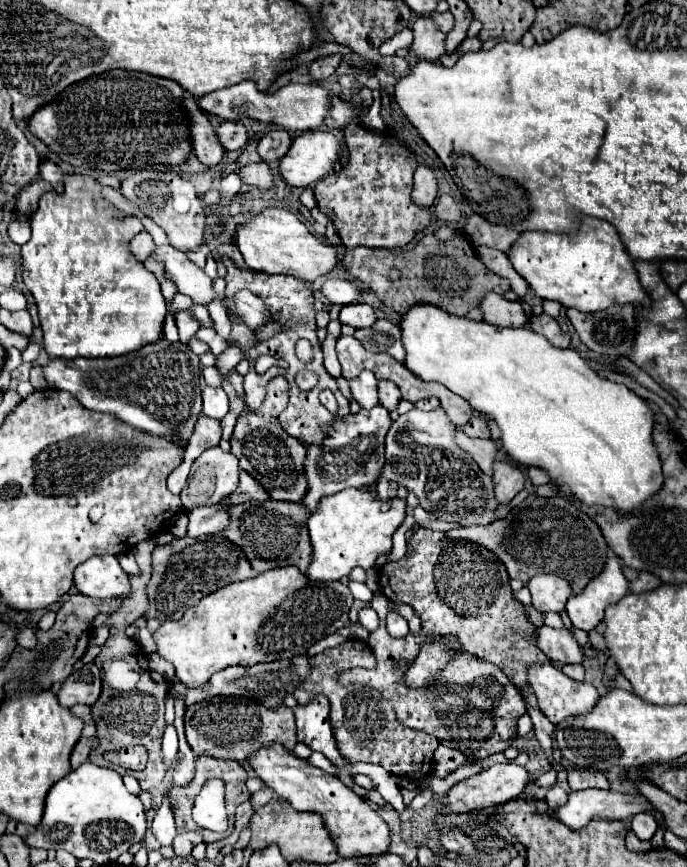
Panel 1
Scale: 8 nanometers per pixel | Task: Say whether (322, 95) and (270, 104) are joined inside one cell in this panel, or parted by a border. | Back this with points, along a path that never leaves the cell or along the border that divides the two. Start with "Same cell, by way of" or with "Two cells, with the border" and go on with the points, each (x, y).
Same cell, by way of (275, 101)

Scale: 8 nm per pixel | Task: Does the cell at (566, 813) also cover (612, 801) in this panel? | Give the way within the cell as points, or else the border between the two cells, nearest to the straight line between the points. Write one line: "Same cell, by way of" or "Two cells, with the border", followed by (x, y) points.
Same cell, by way of (588, 807), (608, 802)

